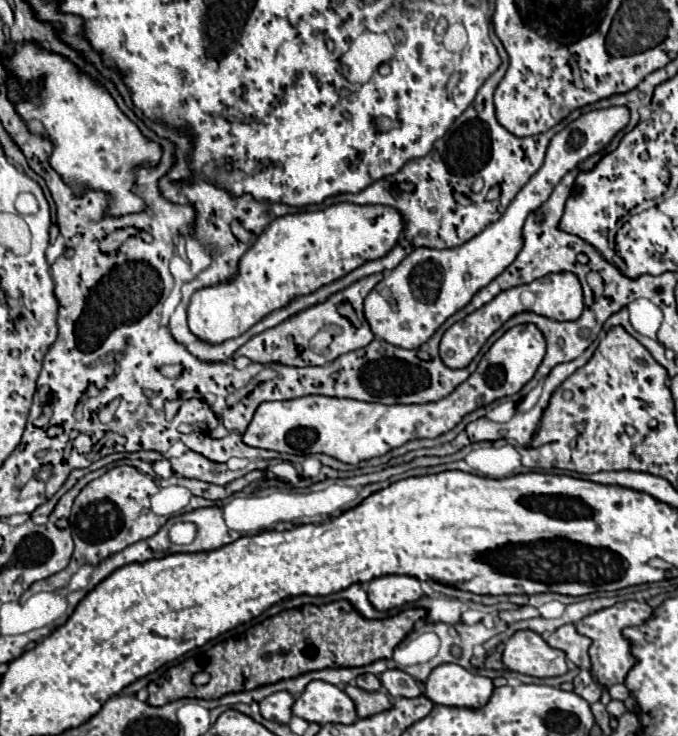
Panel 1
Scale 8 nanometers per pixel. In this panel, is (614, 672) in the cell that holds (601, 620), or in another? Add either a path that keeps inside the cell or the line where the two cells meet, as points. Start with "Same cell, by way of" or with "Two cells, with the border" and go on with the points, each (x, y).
Same cell, by way of (606, 638)

